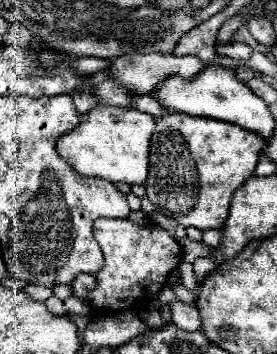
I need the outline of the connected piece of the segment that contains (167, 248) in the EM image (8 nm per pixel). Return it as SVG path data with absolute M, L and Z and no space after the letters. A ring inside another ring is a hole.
M97 218L93 234L103 250L105 264L95 274L97 286L89 292L89 306L99 312L123 312L137 308L139 300L151 300L165 286L169 272L181 262L181 246L157 224L133 224L119 218Z

